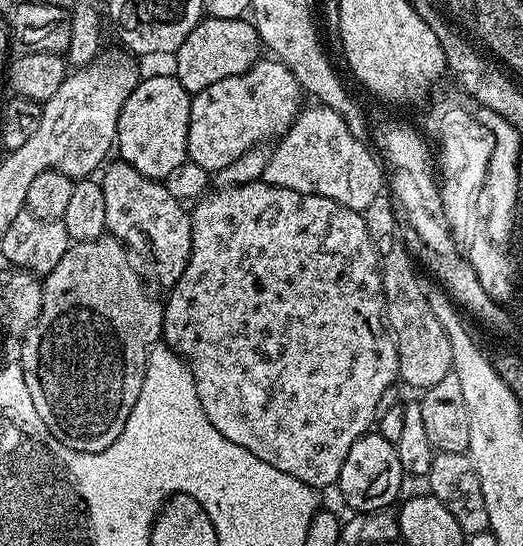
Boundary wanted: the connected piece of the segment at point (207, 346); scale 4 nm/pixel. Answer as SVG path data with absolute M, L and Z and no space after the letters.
M263 179L235 188L207 191L193 208L189 213L192 254L188 258L188 266L184 266L184 274L180 274L180 282L169 289L167 296L170 297L165 297L162 340L167 348L177 352L190 365L195 380L205 385L204 403L209 418L216 430L220 430L220 434L228 438L228 442L244 446L244 450L256 454L260 462L268 462L268 466L276 466L276 470L292 474L292 478L304 482L312 489L323 490L329 484L330 487L337 485L340 470L344 467L344 458L348 458L348 450L352 450L352 442L356 442L375 427L376 417L384 404L382 399L398 380L398 355L384 315L386 303L378 265L379 254L368 234L365 215L332 198L300 194L296 190L267 184Z

